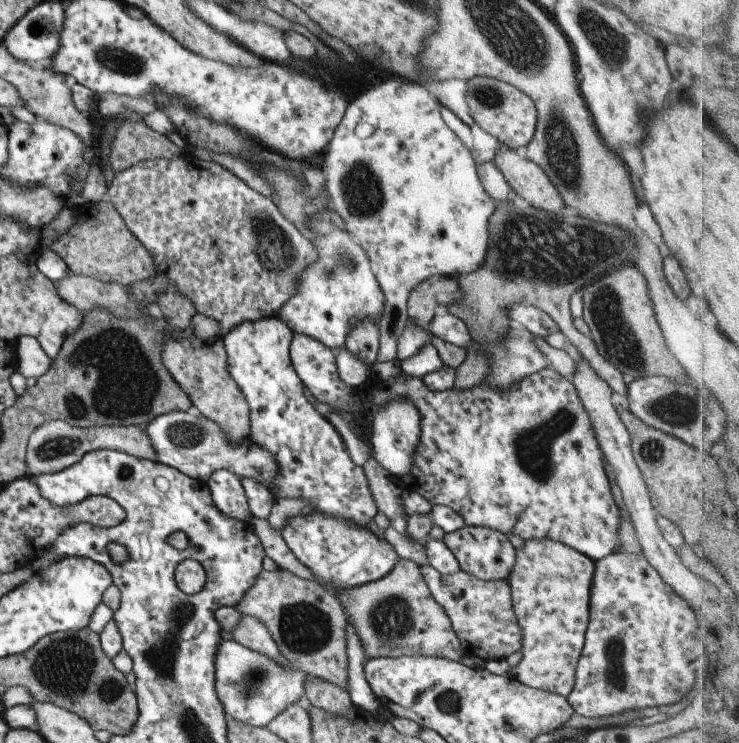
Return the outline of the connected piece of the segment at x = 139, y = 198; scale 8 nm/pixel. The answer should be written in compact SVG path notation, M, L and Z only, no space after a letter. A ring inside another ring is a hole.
M190 154L176 159L142 160L113 175L106 188L105 199L121 217L127 230L148 252L154 266L153 277L125 285L126 293L135 299L142 309L146 309L149 305L156 304L155 296L158 290L167 287L167 284L175 284L195 304L196 313L211 316L219 322L220 330L217 336L221 338L239 323L273 315L294 292L298 273L301 273L306 265L316 261L318 254L303 234L297 234L299 256L297 268L291 270L291 276L287 272L283 274L283 270L265 270L257 258L257 234L251 228L255 220L255 198L259 200L259 204L265 202L263 195L255 194L254 190L219 164L211 160L203 161ZM231 238L235 242L233 260L227 250L227 240Z

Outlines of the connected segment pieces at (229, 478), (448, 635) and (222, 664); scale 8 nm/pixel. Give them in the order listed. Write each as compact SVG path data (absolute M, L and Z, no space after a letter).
M219 469L209 476L206 483L211 500L219 512L232 519L250 520L246 496L238 476L228 470Z
M397 559L395 566L385 576L359 587L347 587L344 591L328 590L343 609L346 620L360 640L366 659L375 657L439 657L459 662L465 652L452 629L450 620L440 604L431 596L420 568L411 561Z
M225 640L218 644L214 667L214 689L224 708L225 717L254 727L265 727L277 713L303 698L304 682L311 676L292 666L284 669L262 654L253 652L235 641Z

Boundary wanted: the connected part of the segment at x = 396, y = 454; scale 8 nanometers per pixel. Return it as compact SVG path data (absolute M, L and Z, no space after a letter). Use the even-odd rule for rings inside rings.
M396 397L379 409L373 417L370 432L371 456L395 478L408 476L412 454L420 433L420 416L406 397Z

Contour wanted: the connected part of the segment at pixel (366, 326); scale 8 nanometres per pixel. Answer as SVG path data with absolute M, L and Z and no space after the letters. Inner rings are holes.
M361 319L348 332L344 345L352 355L371 366L378 349L378 336L378 324L375 321Z

